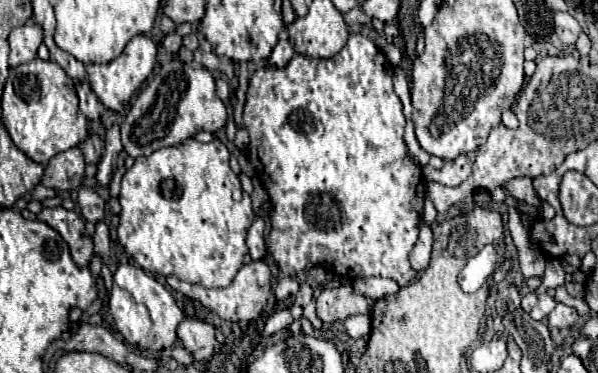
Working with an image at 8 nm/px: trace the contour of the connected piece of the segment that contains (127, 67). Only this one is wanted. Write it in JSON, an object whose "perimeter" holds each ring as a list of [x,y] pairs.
{"perimeter":[[[135,36],[123,50],[119,58],[115,58],[109,64],[91,64],[87,66],[87,80],[97,94],[97,98],[103,102],[105,108],[113,112],[123,112],[125,106],[129,104],[131,96],[141,88],[141,84],[149,78],[149,74],[155,68],[157,60],[157,46],[149,36]]]}

